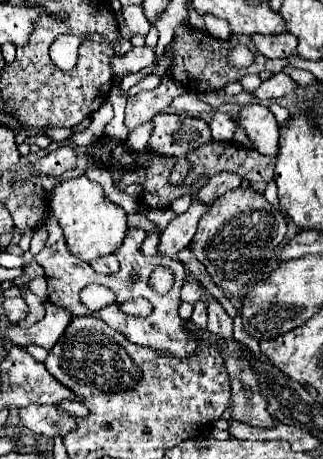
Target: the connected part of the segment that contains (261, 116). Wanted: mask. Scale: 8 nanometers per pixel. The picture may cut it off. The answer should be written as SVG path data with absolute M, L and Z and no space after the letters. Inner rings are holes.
M245 105L237 117L239 125L247 131L253 147L263 155L277 155L279 145L279 125L269 107Z

